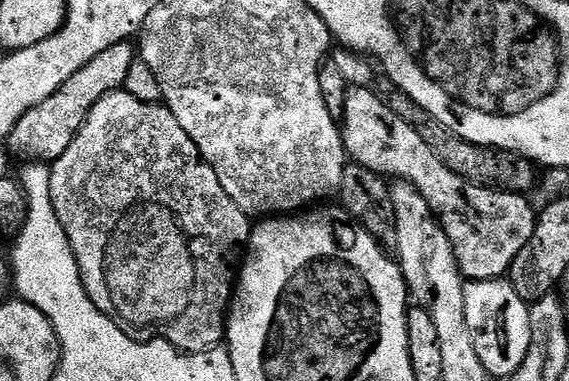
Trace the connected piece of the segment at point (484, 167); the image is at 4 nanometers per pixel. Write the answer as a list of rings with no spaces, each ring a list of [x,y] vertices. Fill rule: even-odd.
[[[398,91],[392,93],[392,97],[386,98],[387,106],[397,115],[401,115],[401,119],[405,119],[405,123],[409,123],[413,127],[413,131],[417,131],[417,135],[421,135],[421,139],[425,139],[425,143],[429,143],[433,155],[437,155],[437,159],[441,159],[441,163],[445,163],[445,167],[449,167],[449,171],[453,171],[453,175],[461,175],[461,179],[486,189],[504,191],[514,189],[523,191],[526,190],[526,185],[534,183],[537,169],[532,162],[514,153],[506,153],[503,149],[494,149],[491,145],[469,143],[465,139],[461,139],[461,135],[449,131],[449,127],[445,127],[445,123],[437,123],[437,119],[433,119],[433,115],[429,115],[429,111],[425,111],[419,105],[414,105],[409,99],[409,95]]]

